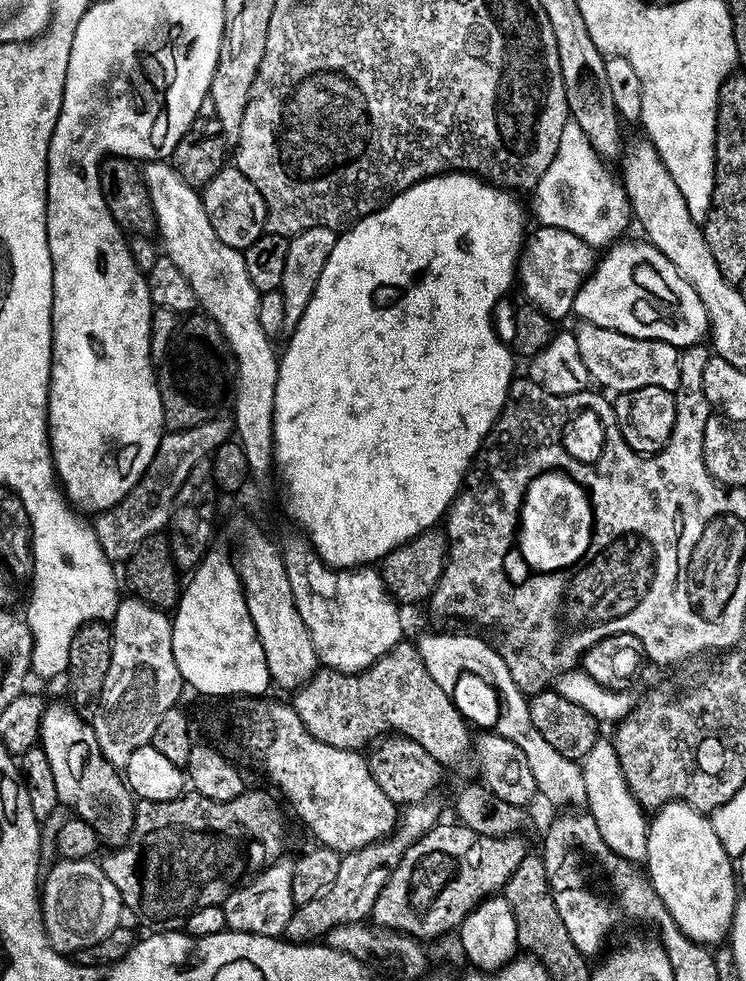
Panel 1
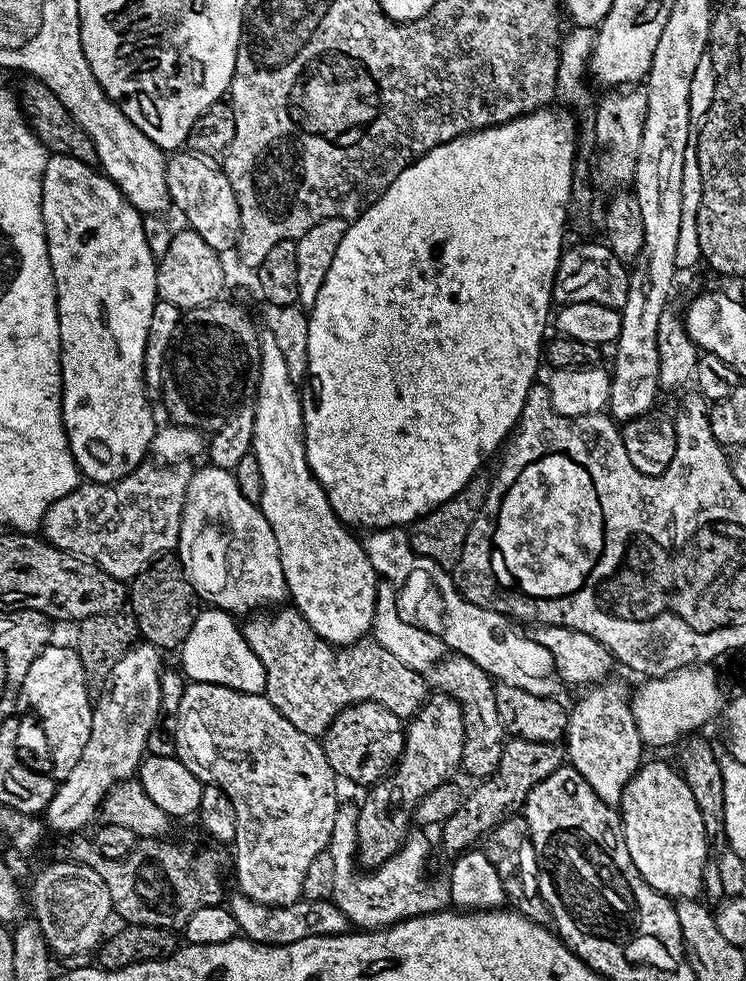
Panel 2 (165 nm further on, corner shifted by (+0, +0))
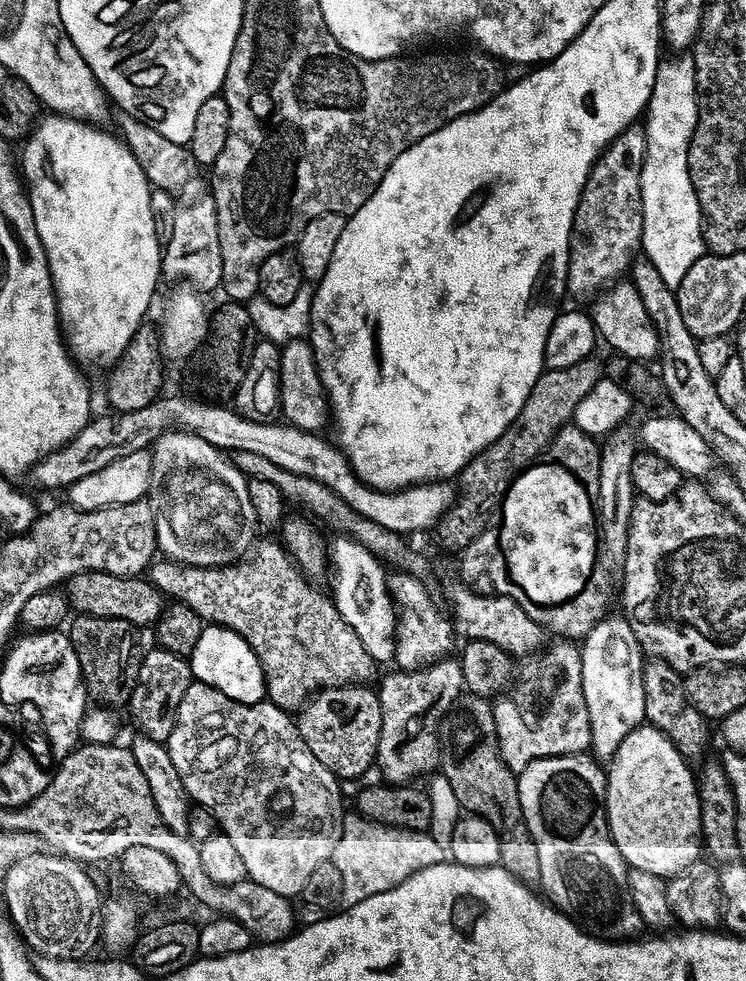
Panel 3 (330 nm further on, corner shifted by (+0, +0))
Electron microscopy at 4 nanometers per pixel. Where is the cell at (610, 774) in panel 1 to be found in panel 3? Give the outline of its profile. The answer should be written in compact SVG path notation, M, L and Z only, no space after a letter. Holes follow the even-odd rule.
M605 614L583 637L580 644L582 658L582 694L586 694L586 711L590 714L590 734L592 735L591 755L597 761L607 762L622 746L622 738L630 734L640 724L645 723L645 695L643 693L643 666L645 657L642 655L640 643L636 640L636 632L632 623L623 615Z

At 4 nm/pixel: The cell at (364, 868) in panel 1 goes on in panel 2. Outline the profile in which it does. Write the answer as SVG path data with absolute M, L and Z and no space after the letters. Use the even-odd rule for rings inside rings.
M443 694L429 695L407 725L404 753L397 760L395 768L384 779L371 785L365 791L368 793L364 801L359 801L357 853L359 863L365 869L379 867L403 846L414 820L416 804L426 798L430 790L449 783L451 776L448 775L461 767L463 745L464 723L458 702Z

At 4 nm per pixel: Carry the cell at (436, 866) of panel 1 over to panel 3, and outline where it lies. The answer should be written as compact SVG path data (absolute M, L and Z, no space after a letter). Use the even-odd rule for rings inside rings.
M576 642L556 643L560 644L549 643L539 652L523 657L521 664L524 665L521 668L519 665L518 668L518 676L521 676L521 680L517 679L492 706L494 726L500 739L500 753L508 769L517 774L538 758L565 756L571 752L587 753L592 747L590 714L586 711L586 694L582 694L580 644Z

